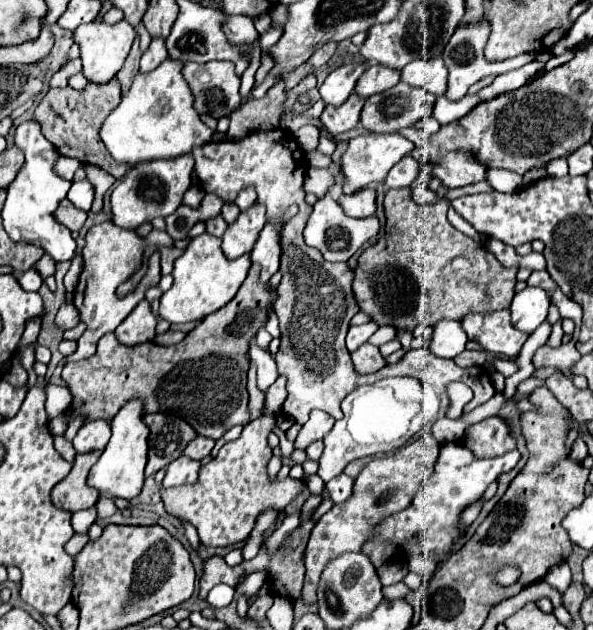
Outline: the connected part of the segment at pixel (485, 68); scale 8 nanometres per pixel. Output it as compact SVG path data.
M481 20L477 26L459 26L455 30L455 34L451 36L449 44L443 50L443 58L445 58L445 66L449 70L449 82L447 82L447 90L445 90L445 98L449 100L461 100L467 90L479 82L485 76L499 76L503 72L509 72L513 68L523 66L523 60L505 60L505 62L487 62L483 56L483 48L487 44L487 36L489 36L489 26L485 20Z

